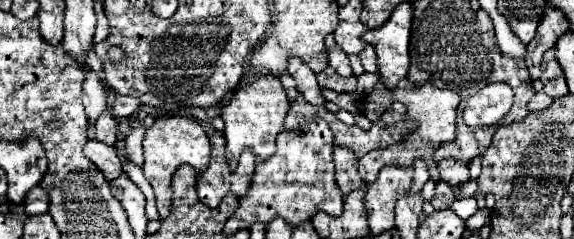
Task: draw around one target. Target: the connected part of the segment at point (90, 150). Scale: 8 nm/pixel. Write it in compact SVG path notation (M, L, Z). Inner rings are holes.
M88 140L84 146L84 154L98 166L106 180L114 180L122 172L122 164L114 146L108 146L100 140Z

